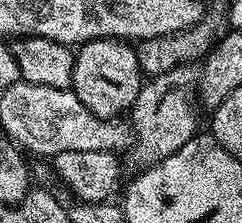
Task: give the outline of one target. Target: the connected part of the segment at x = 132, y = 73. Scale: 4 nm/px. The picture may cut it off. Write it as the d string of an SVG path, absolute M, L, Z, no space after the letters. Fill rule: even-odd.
M96 38L85 43L74 56L72 89L90 114L103 120L114 120L133 107L136 96L144 85L138 51L133 45L112 38ZM82 50L82 51L81 51Z

